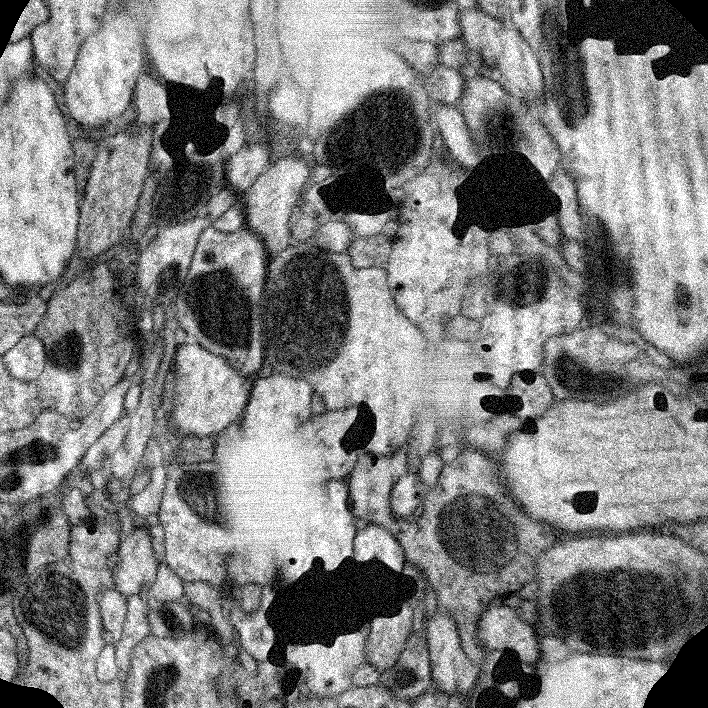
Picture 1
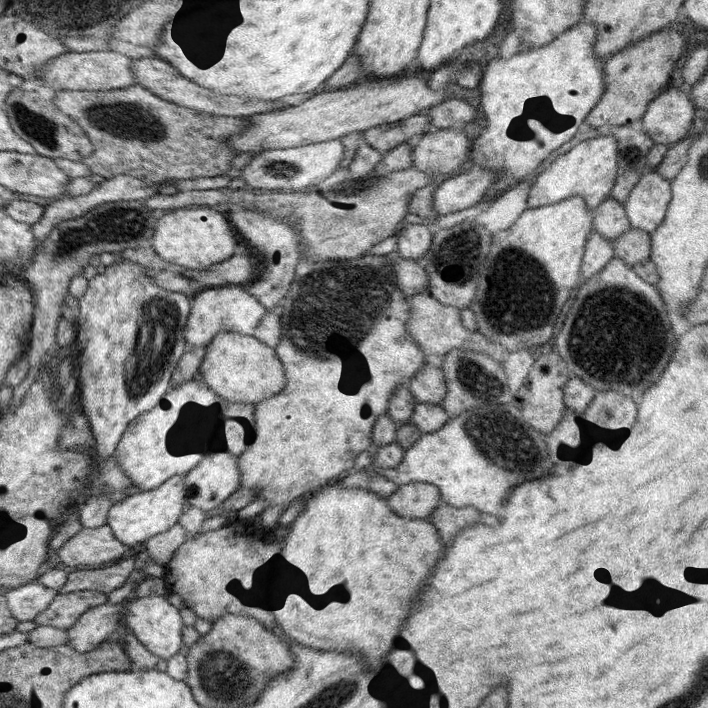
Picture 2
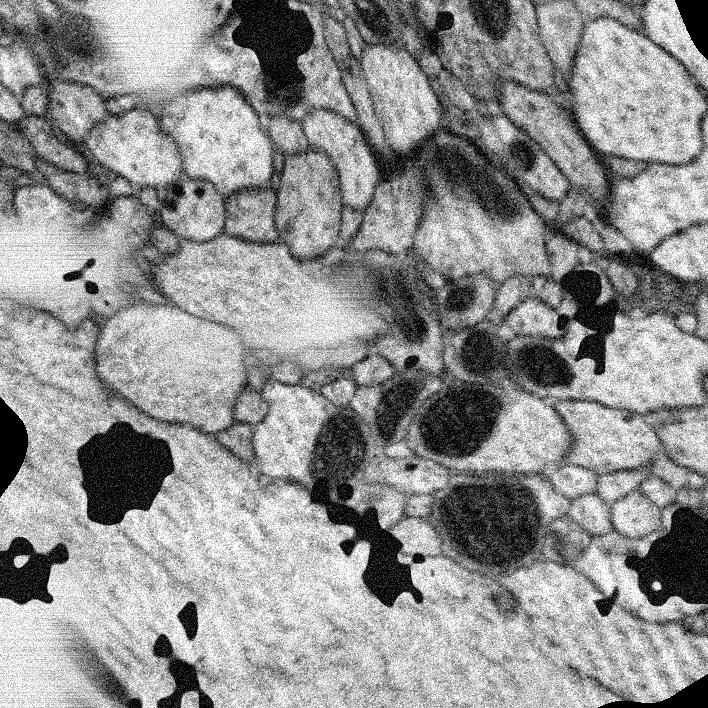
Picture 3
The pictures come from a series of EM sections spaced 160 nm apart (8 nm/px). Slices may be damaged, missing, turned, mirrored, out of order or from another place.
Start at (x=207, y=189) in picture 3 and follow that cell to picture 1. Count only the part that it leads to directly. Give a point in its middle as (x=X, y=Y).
(x=407, y=493)

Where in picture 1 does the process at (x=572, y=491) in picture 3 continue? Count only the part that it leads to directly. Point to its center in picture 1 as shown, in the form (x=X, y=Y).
(x=453, y=129)

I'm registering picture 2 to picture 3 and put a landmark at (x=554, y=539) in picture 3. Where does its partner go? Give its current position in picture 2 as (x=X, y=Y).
(x=639, y=273)

